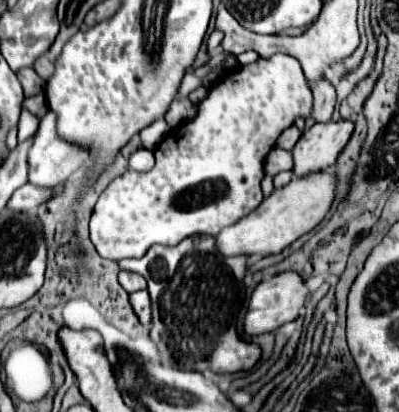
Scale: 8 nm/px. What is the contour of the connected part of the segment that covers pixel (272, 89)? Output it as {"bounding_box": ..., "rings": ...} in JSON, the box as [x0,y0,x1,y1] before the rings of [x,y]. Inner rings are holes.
{"bounding_box":[89,54,311,260],"rings":[[[275,54],[271,58],[259,58],[253,64],[241,66],[239,72],[233,70],[231,74],[225,74],[211,84],[209,94],[199,102],[195,120],[173,128],[155,148],[157,164],[153,170],[127,170],[103,190],[89,222],[91,242],[97,252],[109,260],[139,258],[153,244],[175,246],[193,234],[217,236],[223,228],[235,224],[261,204],[261,180],[265,176],[265,158],[269,150],[283,130],[293,126],[297,118],[311,118],[311,112],[311,86],[303,76],[299,60],[293,56]]]}

